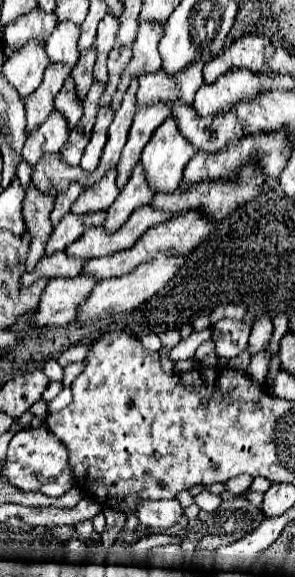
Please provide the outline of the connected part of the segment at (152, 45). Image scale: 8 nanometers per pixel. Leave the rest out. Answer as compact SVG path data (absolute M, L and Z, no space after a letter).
M142 22L140 24L138 38L132 44L134 56L122 72L120 86L112 98L112 110L118 110L118 106L122 104L122 96L126 92L132 76L140 76L140 74L154 72L154 70L162 68L162 58L158 52L158 44L160 44L162 36L164 36L164 24L156 24L156 22Z

